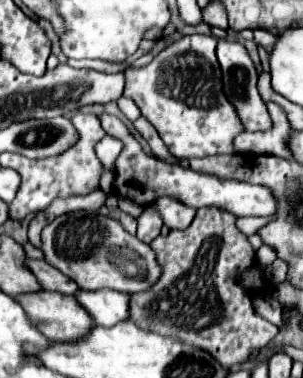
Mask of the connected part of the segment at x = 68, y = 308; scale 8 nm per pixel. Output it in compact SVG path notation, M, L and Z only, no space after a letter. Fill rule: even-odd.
M30 291L30 293L20 293L16 295L16 301L22 305L26 317L32 321L32 325L50 341L72 341L72 339L80 339L84 337L94 321L90 319L90 315L84 311L84 307L80 303L76 303L76 299L72 295L60 295L56 291Z

